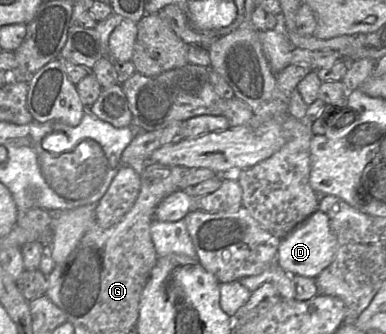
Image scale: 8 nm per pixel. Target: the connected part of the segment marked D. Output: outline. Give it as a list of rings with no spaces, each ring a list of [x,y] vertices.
[[[317,210],[301,222],[285,238],[281,239],[276,265],[289,275],[300,275],[314,279],[333,261],[336,248],[337,241],[330,228],[329,217]]]

